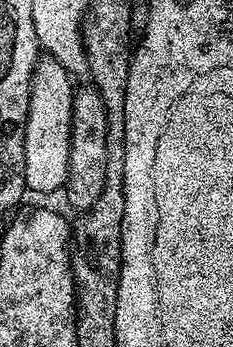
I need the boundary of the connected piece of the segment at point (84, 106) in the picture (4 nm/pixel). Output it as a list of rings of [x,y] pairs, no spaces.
[[[96,89],[76,91],[72,104],[70,126],[69,173],[63,187],[63,195],[78,213],[88,210],[103,190],[103,178],[107,176],[107,114]]]

